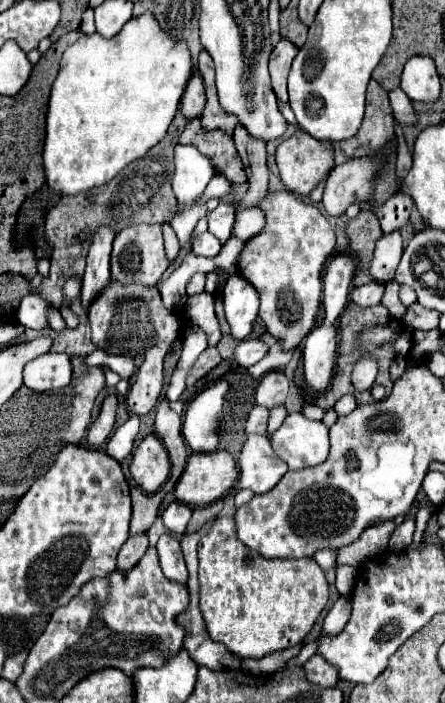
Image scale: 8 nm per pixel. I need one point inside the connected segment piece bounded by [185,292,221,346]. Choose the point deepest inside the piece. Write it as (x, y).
(199, 309)

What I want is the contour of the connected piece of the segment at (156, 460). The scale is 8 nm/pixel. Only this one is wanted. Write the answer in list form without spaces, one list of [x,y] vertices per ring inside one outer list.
[[[149,434],[135,450],[131,460],[131,476],[169,476],[169,458],[155,434]]]

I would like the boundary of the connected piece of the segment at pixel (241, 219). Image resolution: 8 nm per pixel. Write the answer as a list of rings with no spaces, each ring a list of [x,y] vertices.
[[[233,202],[233,206],[235,206],[235,216],[237,216],[237,222],[235,222],[235,226],[233,226],[233,230],[235,230],[235,236],[237,238],[241,238],[243,242],[247,240],[247,238],[253,238],[253,236],[257,236],[257,232],[265,226],[265,212],[261,210],[243,210],[241,206],[239,206],[239,202]]]

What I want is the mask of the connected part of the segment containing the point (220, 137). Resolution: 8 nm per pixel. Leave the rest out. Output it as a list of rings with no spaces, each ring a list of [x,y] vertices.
[[[191,120],[179,136],[179,144],[195,146],[201,154],[205,154],[211,160],[215,172],[223,174],[233,186],[247,182],[243,174],[243,164],[239,162],[239,154],[235,150],[235,142],[229,134],[203,132],[201,120]]]

